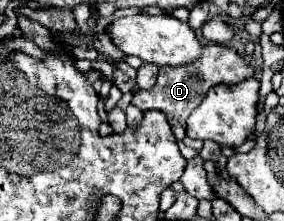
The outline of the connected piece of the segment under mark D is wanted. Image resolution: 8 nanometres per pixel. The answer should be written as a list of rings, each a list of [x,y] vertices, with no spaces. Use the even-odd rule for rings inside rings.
[[[208,43],[204,55],[188,65],[182,67],[160,67],[160,75],[156,85],[150,91],[136,91],[132,97],[132,105],[142,109],[142,111],[162,111],[172,127],[172,133],[178,141],[182,141],[186,137],[186,119],[188,115],[202,103],[202,99],[206,97],[208,89],[212,85],[218,83],[238,83],[244,81],[248,77],[254,75],[254,67],[244,61],[236,49],[232,47],[224,47],[224,45],[216,45],[216,43]],[[206,55],[210,55],[210,59],[206,59]]]

